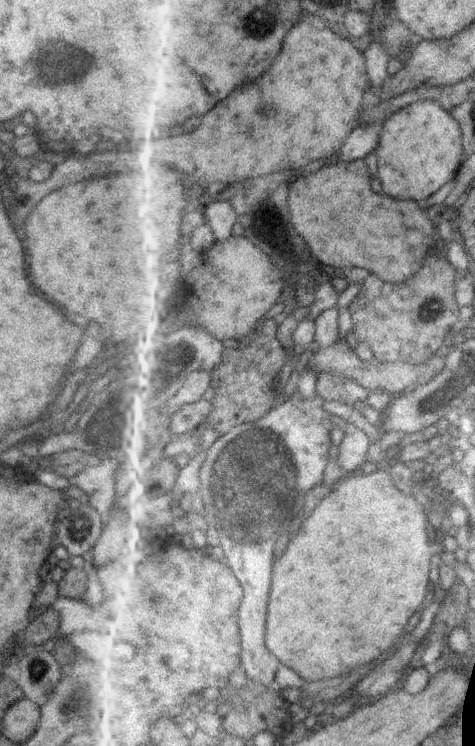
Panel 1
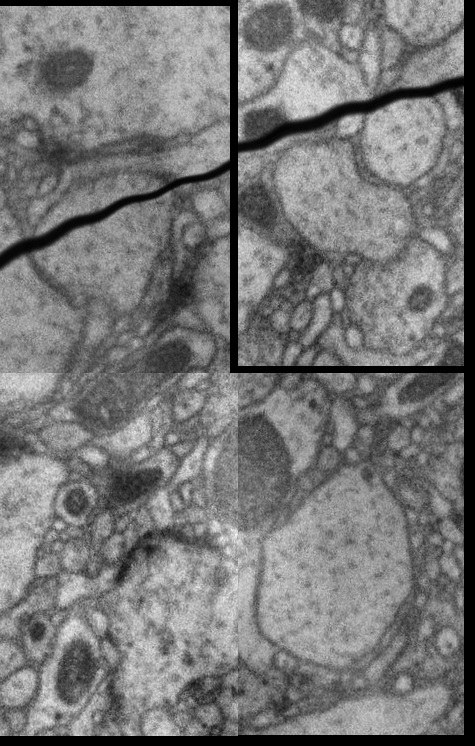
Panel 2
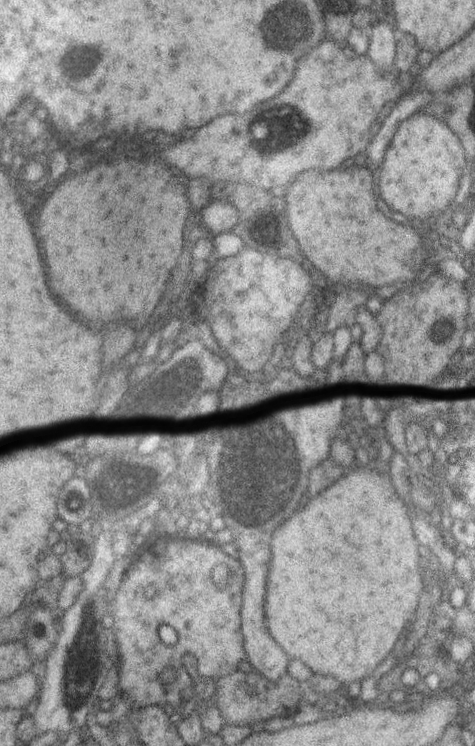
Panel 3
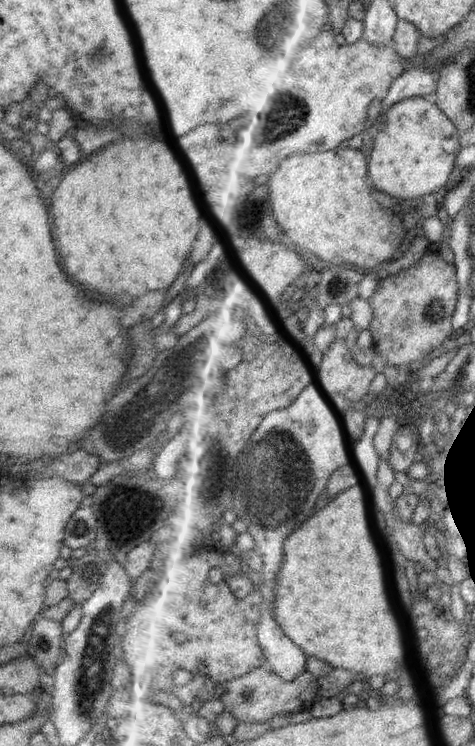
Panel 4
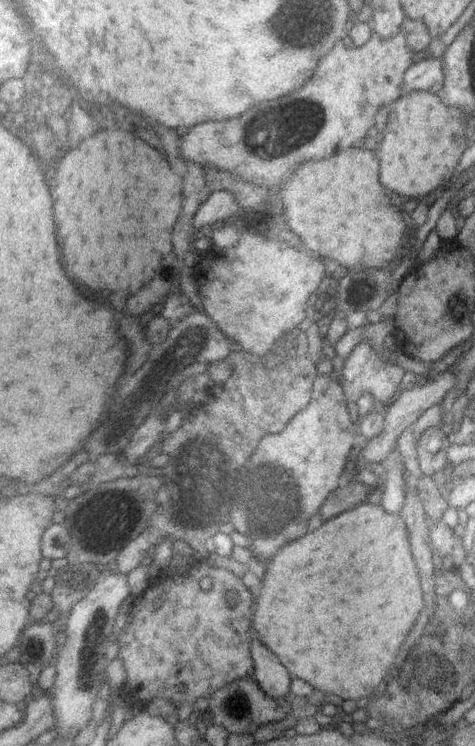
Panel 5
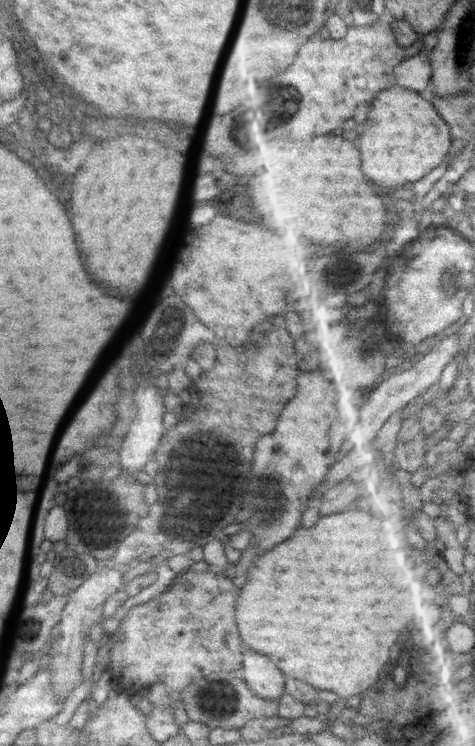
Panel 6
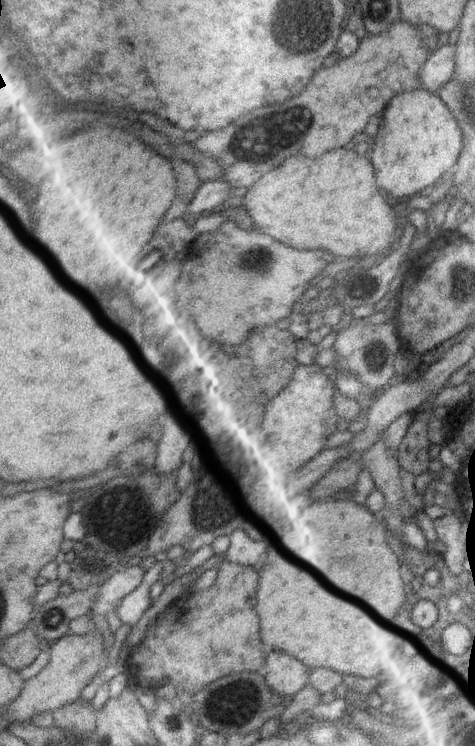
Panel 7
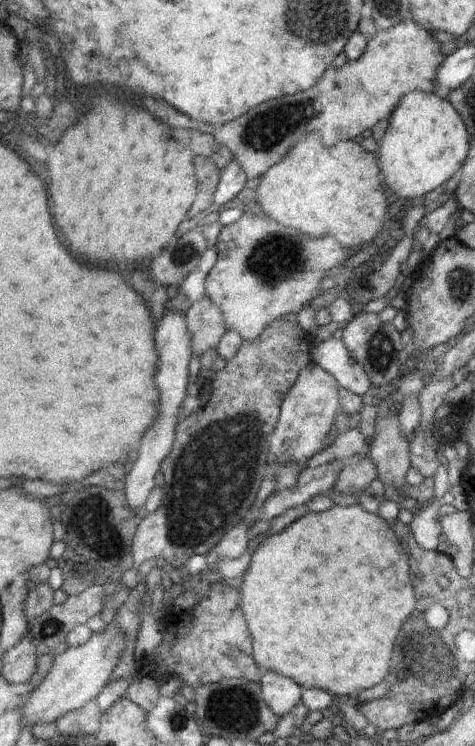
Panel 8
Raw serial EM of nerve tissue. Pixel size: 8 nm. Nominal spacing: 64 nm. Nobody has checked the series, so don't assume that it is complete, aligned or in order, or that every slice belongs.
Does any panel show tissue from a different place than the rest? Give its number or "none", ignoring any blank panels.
none

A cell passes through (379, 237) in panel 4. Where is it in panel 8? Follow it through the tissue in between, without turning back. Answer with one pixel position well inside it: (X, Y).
(335, 190)

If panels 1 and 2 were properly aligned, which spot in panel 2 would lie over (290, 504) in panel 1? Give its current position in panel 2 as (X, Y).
(283, 491)

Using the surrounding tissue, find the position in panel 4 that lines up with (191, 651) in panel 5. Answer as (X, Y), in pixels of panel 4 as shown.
(198, 642)

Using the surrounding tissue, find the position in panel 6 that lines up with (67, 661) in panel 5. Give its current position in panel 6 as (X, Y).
(57, 649)

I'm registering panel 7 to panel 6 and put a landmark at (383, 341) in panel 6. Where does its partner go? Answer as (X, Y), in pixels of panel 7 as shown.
(391, 351)

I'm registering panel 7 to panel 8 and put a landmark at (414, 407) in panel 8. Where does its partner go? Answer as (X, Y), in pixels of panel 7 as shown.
(410, 408)

